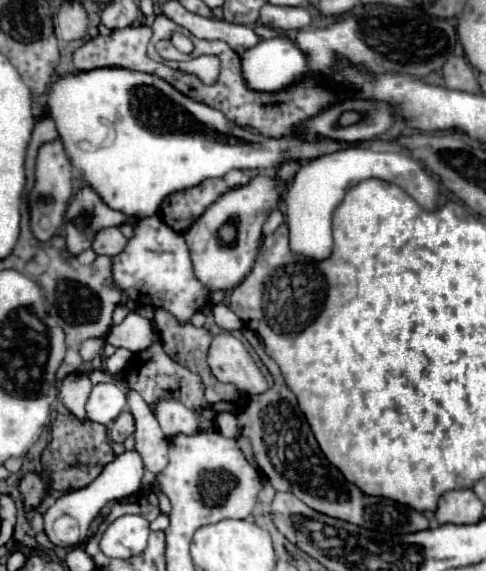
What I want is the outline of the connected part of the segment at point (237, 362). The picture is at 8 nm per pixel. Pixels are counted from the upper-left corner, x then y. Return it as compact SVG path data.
M221 332L213 338L207 362L219 382L231 382L245 394L263 394L269 388L243 342L229 332Z

